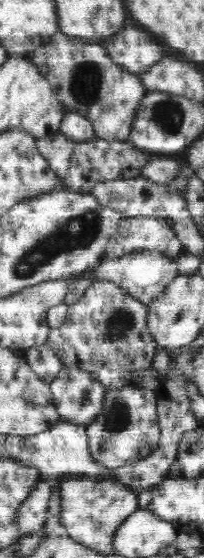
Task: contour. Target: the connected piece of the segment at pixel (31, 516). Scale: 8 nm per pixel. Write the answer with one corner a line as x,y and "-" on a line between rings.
39,481
23,501
17,511
17,526
21,535
43,530
47,519
47,507
51,499
52,484
49,481

